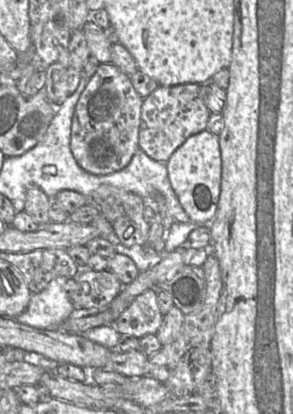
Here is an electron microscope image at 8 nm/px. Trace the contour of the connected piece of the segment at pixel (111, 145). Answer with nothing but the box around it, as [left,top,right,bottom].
[70,63,143,175]

